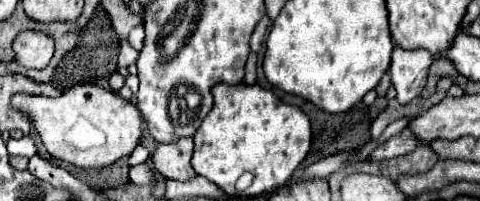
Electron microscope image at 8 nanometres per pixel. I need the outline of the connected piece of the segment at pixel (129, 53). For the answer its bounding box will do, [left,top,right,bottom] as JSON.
[119,41,137,67]

